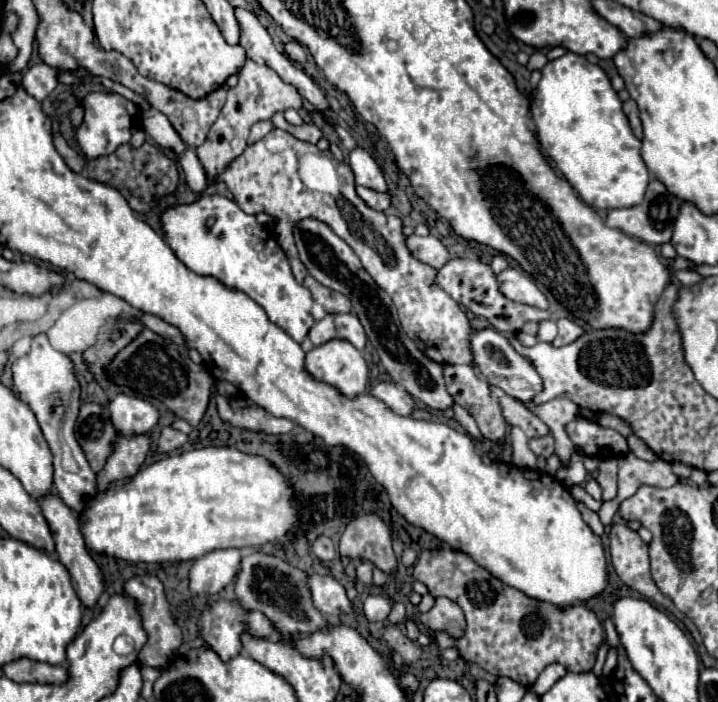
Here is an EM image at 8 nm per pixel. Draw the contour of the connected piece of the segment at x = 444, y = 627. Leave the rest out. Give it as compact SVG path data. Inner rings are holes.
M438 597L434 607L428 613L418 615L418 621L432 631L446 631L452 637L460 637L466 627L464 613L460 611L460 607L454 601L446 597Z

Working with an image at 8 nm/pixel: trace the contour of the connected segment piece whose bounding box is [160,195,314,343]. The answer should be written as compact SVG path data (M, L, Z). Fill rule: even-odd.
M202 195L194 203L164 209L160 227L170 249L190 271L212 275L224 285L244 291L266 311L272 323L284 329L294 341L302 343L314 323L310 313L314 299L310 291L294 279L290 263L276 243L274 233L260 225L254 215L246 215L232 199L222 195Z

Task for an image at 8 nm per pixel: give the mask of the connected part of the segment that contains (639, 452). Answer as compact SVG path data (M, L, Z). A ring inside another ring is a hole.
M630 435L630 437L628 437L628 445L630 445L630 451L632 451L636 457L644 459L644 461L656 461L656 459L658 459L658 457L654 455L654 451L652 451L640 437L636 437L636 435Z

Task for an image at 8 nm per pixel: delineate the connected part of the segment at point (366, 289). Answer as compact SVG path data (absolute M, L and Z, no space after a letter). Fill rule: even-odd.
M302 219L294 227L294 241L300 253L300 261L306 265L308 273L320 281L324 287L344 293L360 319L360 323L366 329L368 341L374 345L374 349L380 355L380 363L388 371L388 375L394 379L396 385L404 387L414 399L426 403L430 409L446 411L454 409L454 397L446 391L444 377L442 377L442 365L430 361L424 353L418 351L416 343L408 339L404 329L400 327L396 307L392 307L392 299L386 291L382 291L376 281L360 267L358 255L342 241L326 223L318 219Z

